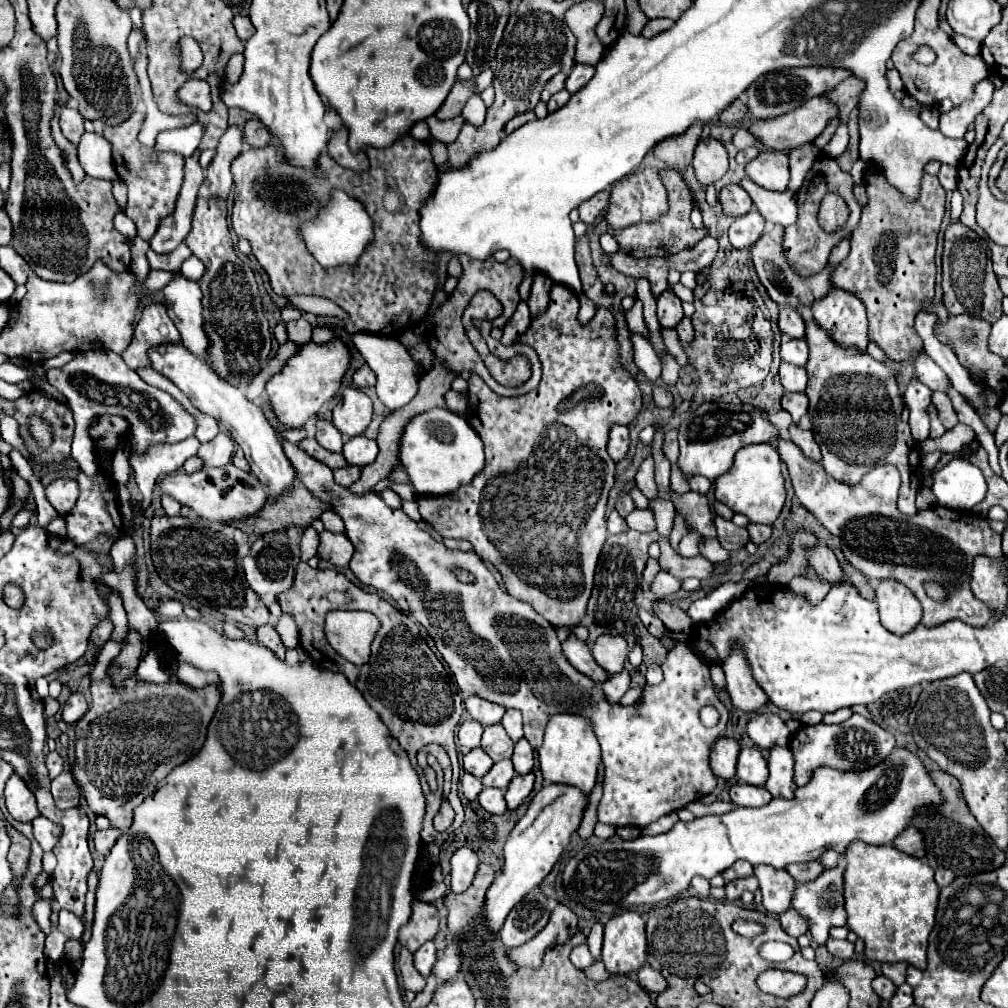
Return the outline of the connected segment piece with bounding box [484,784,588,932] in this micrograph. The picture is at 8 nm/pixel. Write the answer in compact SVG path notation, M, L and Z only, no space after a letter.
M544 784L544 788L532 798L526 814L514 826L504 844L504 872L494 880L486 894L484 918L490 930L498 932L512 906L516 906L516 902L520 902L550 874L568 846L572 832L580 826L586 802L588 798L580 794L578 788L564 784Z

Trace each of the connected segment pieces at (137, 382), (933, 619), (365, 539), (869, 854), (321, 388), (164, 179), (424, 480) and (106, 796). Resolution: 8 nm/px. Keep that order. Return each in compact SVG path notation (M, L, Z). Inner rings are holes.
M106 350L76 352L76 356L62 368L52 368L46 374L48 382L58 388L66 398L74 414L76 430L72 442L72 458L80 464L80 470L88 476L99 471L96 445L88 434L90 420L100 414L120 414L124 416L134 432L132 444L142 448L142 442L180 442L196 432L196 418L176 402L170 394L148 386L134 370L130 370L118 354Z
M776 438L776 450L788 468L798 500L832 536L840 538L846 560L872 580L896 578L904 582L924 608L924 626L938 626L952 618L960 618L972 626L992 622L992 614L988 614L984 602L974 598L968 586L968 574L972 574L972 558L976 558L976 554L988 554L988 558L1000 558L1002 554L1002 538L990 530L986 518L972 512L948 510L944 506L920 510L920 514L928 516L904 516L896 508L900 480L896 466L876 466L860 484L846 486L824 472L822 464L806 458L792 440ZM928 582L940 582L940 586L948 590L948 598L944 598L944 602L928 598L924 590Z
M282 438L282 448L296 470L296 478L304 484L304 488L322 498L322 502L328 502L328 508L342 518L346 536L354 544L354 556L350 560L350 570L354 572L354 576L362 584L386 592L390 598L396 600L402 612L408 612L416 620L426 622L428 634L434 638L436 648L448 662L462 692L476 694L504 708L520 710L524 716L524 738L530 742L534 750L538 750L542 744L542 736L550 716L576 714L586 718L594 726L594 734L602 746L604 762L604 796L598 804L600 822L612 826L644 828L660 816L676 812L686 804L700 800L716 788L716 776L708 770L708 754L712 744L724 732L730 714L714 692L706 662L692 648L678 644L662 664L664 680L656 686L646 684L642 696L634 704L612 704L604 698L600 682L592 682L592 678L580 674L574 666L570 666L570 662L566 662L552 624L546 622L540 614L536 614L536 610L528 602L522 602L504 592L494 580L492 572L476 554L446 548L428 532L420 530L420 526L402 510L386 506L386 502L374 490L362 496L348 494L348 488L336 484L332 470L324 466L324 462L316 462L316 458L304 454L304 450L300 450L298 444L292 444ZM458 570L472 572L476 580L472 584L460 582ZM472 658L498 658L498 662L494 666L488 666L488 672L482 674ZM704 704L712 704L714 708L718 708L720 718L712 728L704 728L698 718L698 712Z
M854 840L846 850L846 868L844 868L844 908L848 914L848 930L864 940L864 956L876 962L908 962L920 970L926 968L926 942L928 934L934 928L934 912L938 904L938 886L934 882L934 870L918 858L912 858L904 852L898 852L892 846L872 846L860 840Z
M330 340L322 346L316 346L314 342L302 346L302 350L292 356L284 364L284 368L266 382L266 392L270 396L276 418L290 428L300 428L308 418L316 416L320 406L330 400L340 388L340 380L348 368L348 362L350 354L340 340Z
M134 112L126 122L122 122L120 126L108 126L104 128L104 138L110 142L112 146L112 158L114 158L114 166L118 172L118 178L128 186L128 206L126 206L126 216L132 218L132 222L136 224L136 234L142 240L150 240L152 234L156 234L160 222L164 218L168 218L168 214L172 214L172 206L176 206L176 194L180 192L180 182L184 178L184 156L176 154L176 152L156 152L156 146L144 146L138 140L138 132L144 124L144 114L142 112Z
M434 408L416 416L406 426L400 444L400 462L418 494L444 496L472 482L472 478L480 474L484 468L484 446L466 418L450 410Z
M106 674L102 682L94 682L92 690L92 704L90 710L76 722L76 762L72 774L84 792L84 798L94 814L104 814L114 828L128 830L134 822L134 808L144 802L144 798L156 792L158 782L172 772L172 768L184 764L188 758L198 754L198 750L206 742L210 720L220 704L220 690L218 686L206 686L194 692L188 692L178 682L168 684L146 684L131 675L120 692L110 688L112 680Z

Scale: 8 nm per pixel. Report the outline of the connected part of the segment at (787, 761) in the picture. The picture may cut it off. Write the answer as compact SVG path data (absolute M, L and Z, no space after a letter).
M776 746L770 748L768 756L768 770L770 776L764 784L764 788L774 796L774 798L792 798L794 796L794 782L792 782L792 752L788 748Z

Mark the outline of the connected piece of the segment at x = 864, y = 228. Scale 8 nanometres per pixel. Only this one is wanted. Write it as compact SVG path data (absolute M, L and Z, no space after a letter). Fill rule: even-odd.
M874 168L866 172L866 190L868 204L862 208L860 226L850 238L852 250L830 274L830 284L860 298L868 314L868 342L880 346L890 360L902 362L922 350L922 340L914 330L914 316L920 312L922 300L934 296L934 254L946 190L936 176L924 174L920 198L908 202Z

